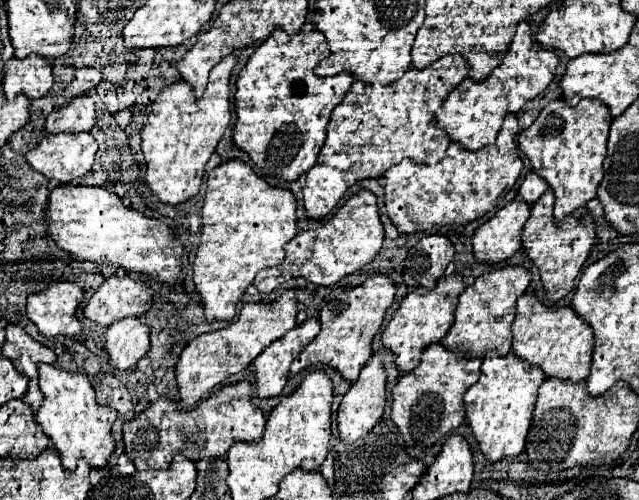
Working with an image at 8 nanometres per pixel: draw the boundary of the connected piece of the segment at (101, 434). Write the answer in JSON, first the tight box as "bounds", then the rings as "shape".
{"bounds":[36,364,118,472],"shape":[[[40,364],[40,390],[44,394],[44,402],[36,414],[36,422],[42,426],[44,434],[52,440],[54,448],[58,450],[62,466],[68,472],[74,472],[78,460],[86,458],[90,468],[104,468],[114,452],[110,428],[118,412],[114,408],[104,408],[96,402],[94,388],[88,376],[70,374],[58,366]]]}

